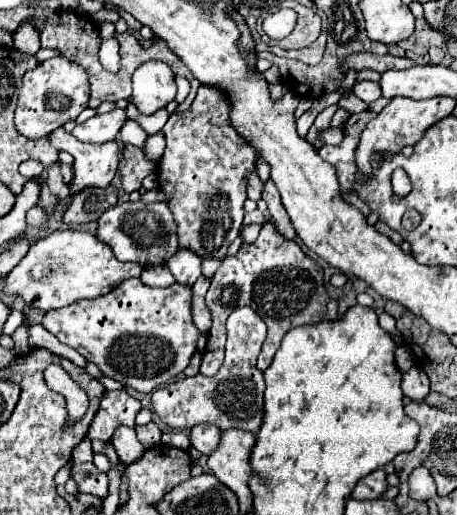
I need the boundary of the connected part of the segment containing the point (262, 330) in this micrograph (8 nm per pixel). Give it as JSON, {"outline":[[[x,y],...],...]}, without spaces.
{"outline":[[[240,307],[228,317],[226,329],[226,359],[216,375],[184,377],[152,393],[154,413],[166,425],[182,431],[188,431],[198,423],[216,425],[220,431],[238,427],[256,433],[260,429],[264,417],[264,375],[256,367],[256,357],[266,339],[266,325],[250,307]]]}

